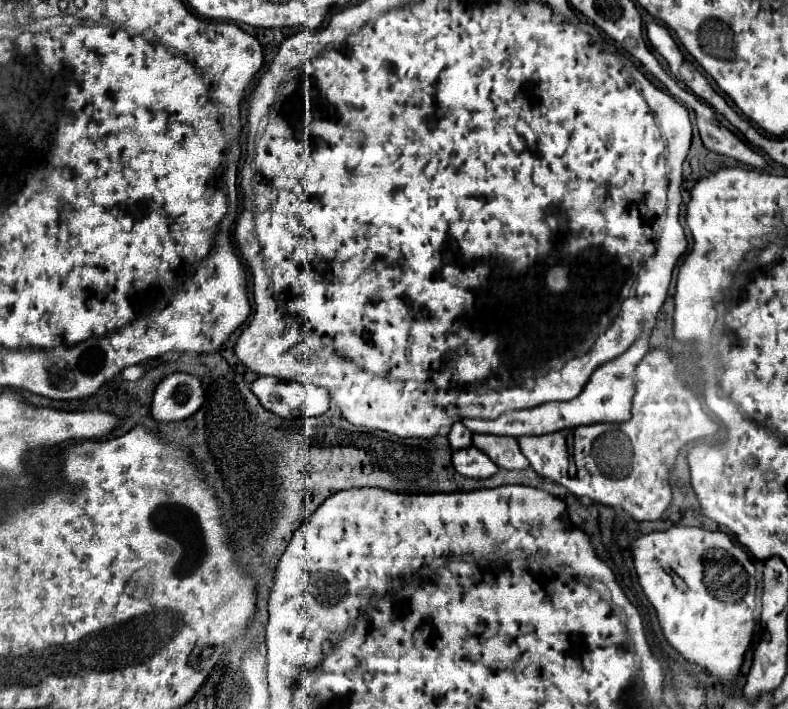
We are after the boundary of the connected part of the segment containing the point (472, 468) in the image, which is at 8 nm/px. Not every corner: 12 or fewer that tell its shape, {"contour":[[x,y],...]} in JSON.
{"contour":[[478,448],[452,454],[456,472],[490,478],[498,466]]}

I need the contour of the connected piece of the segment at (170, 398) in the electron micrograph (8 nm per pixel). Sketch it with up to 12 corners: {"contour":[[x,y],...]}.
{"contour":[[170,374],[154,392],[152,416],[176,422],[204,404],[192,374]]}

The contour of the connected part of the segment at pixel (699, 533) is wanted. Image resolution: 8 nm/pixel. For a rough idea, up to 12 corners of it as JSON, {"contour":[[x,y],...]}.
{"contour":[[726,534],[634,542],[666,640],[730,682],[754,632],[756,568]]}

